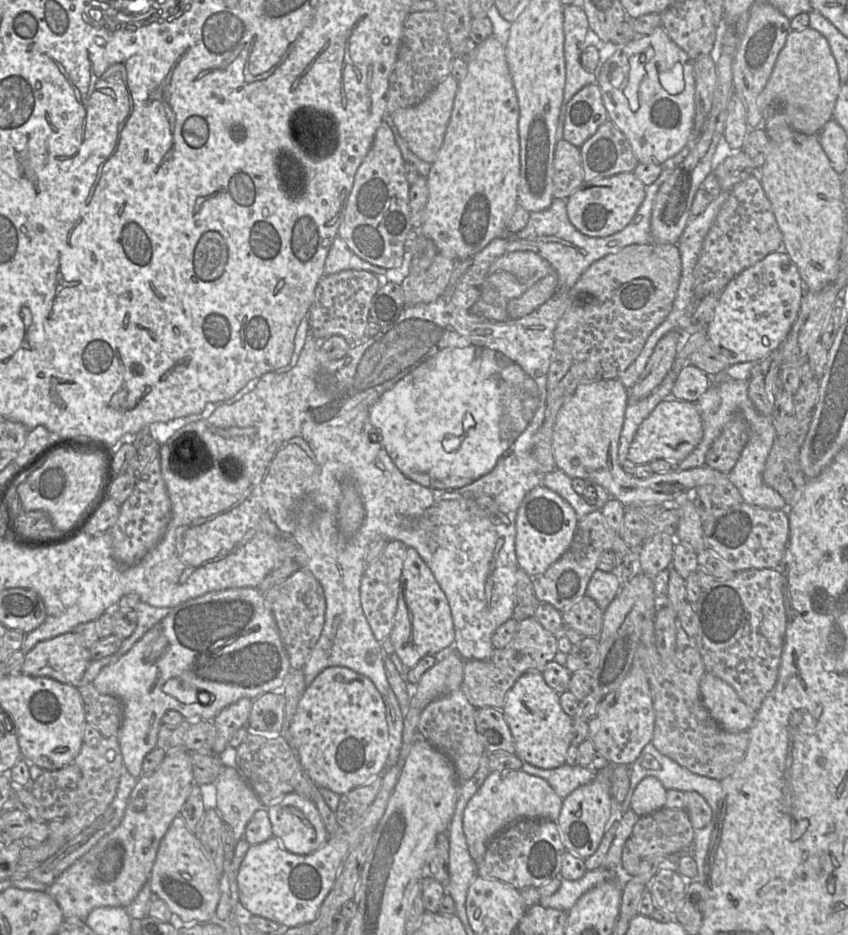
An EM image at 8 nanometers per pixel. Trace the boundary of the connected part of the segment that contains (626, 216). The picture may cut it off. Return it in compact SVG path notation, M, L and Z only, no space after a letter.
M633 172L584 181L567 199L566 211L571 225L582 235L601 238L625 228L645 199L646 186Z

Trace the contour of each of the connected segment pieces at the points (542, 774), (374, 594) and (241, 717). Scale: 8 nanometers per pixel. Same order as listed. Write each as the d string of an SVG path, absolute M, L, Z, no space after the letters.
M522 761L524 772L546 780L553 790L562 798L566 798L578 787L591 782L596 775L592 767L564 764L558 768L542 769Z
M399 540L389 541L383 553L377 560L368 564L362 576L360 585L362 609L373 635L379 643L389 638L392 631L407 549L408 546Z
M241 698L237 702L225 707L213 720L216 727L216 741L212 754L222 755L233 734L241 727L248 725L248 718L252 707L250 698Z

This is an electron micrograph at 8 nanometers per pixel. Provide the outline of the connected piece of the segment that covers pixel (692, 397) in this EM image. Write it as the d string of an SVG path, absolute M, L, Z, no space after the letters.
M686 364L675 381L671 398L695 403L711 384L711 376L692 364Z

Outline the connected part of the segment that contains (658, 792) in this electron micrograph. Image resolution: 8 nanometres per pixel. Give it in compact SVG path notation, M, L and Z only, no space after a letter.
M646 776L633 792L630 809L640 817L651 814L666 804L666 789L654 776Z

